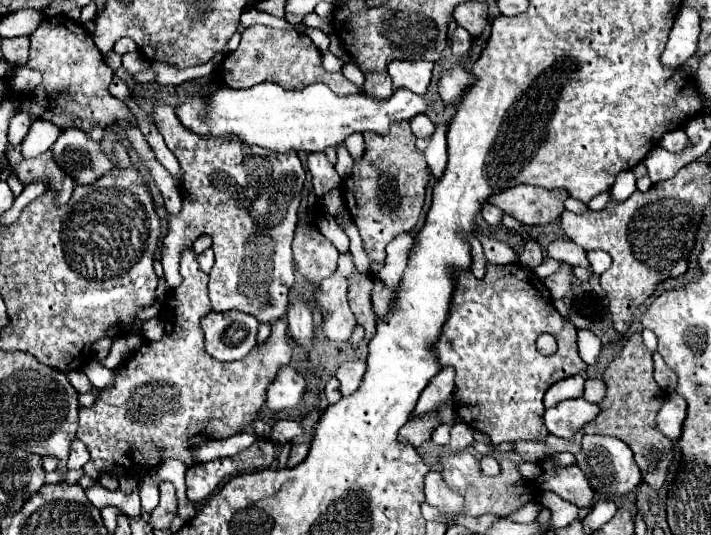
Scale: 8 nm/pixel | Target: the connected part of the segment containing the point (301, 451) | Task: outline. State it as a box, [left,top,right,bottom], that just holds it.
[288,443,308,467]

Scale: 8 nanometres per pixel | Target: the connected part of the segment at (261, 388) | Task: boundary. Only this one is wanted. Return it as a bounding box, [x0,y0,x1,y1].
[78,245,296,479]

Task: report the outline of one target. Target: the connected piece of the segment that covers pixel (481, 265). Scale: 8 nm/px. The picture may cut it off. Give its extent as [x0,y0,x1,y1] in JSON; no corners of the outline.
[470,237,488,279]

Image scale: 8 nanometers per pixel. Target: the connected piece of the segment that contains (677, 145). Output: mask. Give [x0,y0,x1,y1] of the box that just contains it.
[660,129,688,153]

